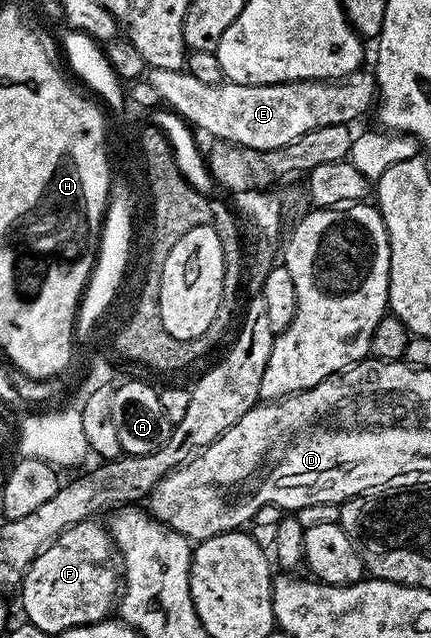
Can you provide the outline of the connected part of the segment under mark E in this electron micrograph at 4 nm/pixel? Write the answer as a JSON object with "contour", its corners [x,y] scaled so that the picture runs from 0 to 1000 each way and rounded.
{"contour":[[[343,107],[339,130],[367,141],[374,158],[420,188],[445,197],[457,194],[469,205],[503,213],[503,221],[527,223],[552,234],[596,241],[645,235],[668,224],[682,224],[696,212],[738,204],[740,199],[814,196],[817,188],[831,187],[854,168],[854,174],[865,168],[877,150],[872,121],[852,110],[814,113],[784,125],[682,125],[666,132],[480,132],[459,129],[459,122],[450,122],[450,116],[434,110]]]}

